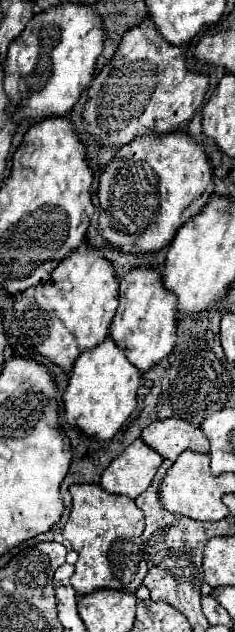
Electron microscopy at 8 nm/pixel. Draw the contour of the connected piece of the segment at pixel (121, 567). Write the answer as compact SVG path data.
M96 483L70 485L70 495L72 511L62 533L78 553L76 571L72 575L74 589L78 593L92 593L102 587L112 587L134 593L148 571L140 539L144 529L142 511L130 497L108 493Z

